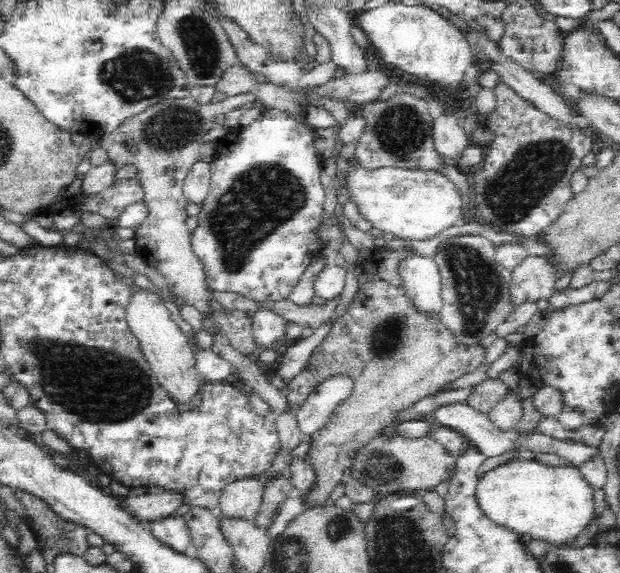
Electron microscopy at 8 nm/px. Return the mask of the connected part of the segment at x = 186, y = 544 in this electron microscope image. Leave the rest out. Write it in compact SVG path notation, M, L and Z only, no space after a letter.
M171 515L156 522L150 522L151 532L162 544L178 554L190 552L191 536L189 528L181 516Z

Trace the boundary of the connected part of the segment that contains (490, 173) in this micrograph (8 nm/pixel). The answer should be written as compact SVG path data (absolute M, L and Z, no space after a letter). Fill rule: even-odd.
M506 83L494 88L497 106L488 113L481 126L492 132L492 144L482 150L484 161L468 175L472 185L473 209L479 220L499 232L520 237L539 237L562 214L564 206L575 196L572 192L572 176L583 166L582 158L594 150L589 134L570 130L561 122L538 110L530 101L524 100Z

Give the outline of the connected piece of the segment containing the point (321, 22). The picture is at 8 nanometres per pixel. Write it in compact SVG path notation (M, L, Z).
M311 9L307 11L308 20L312 23L312 26L320 36L324 37L331 48L331 60L337 66L343 69L345 75L362 74L362 72L368 72L370 66L368 66L368 58L364 55L362 48L352 39L350 31L355 27L350 22L350 14L341 11L328 11L322 12L318 9Z

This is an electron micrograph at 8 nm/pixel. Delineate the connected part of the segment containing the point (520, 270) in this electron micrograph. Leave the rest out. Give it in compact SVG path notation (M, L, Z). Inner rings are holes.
M528 255L514 271L511 272L509 303L518 308L526 301L549 299L555 292L558 277L554 269L542 256Z

